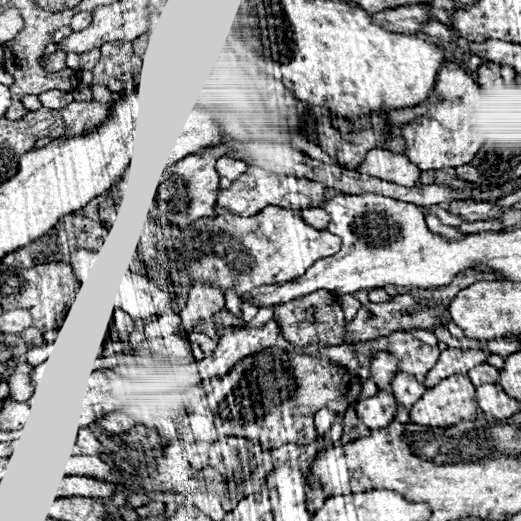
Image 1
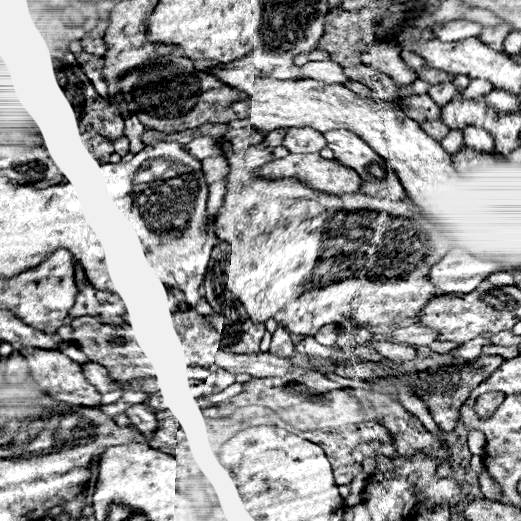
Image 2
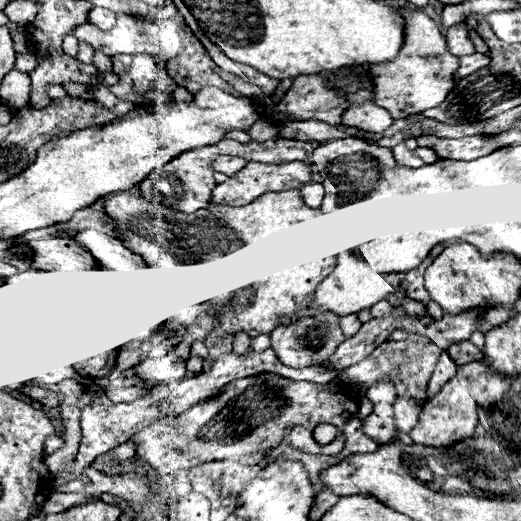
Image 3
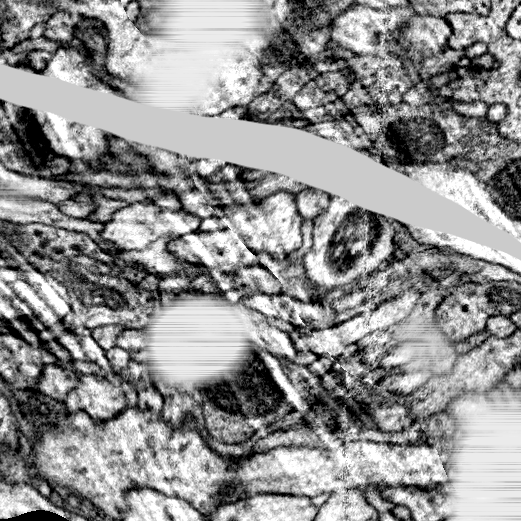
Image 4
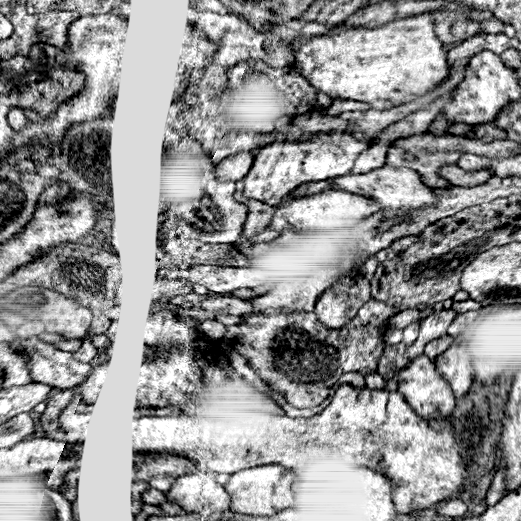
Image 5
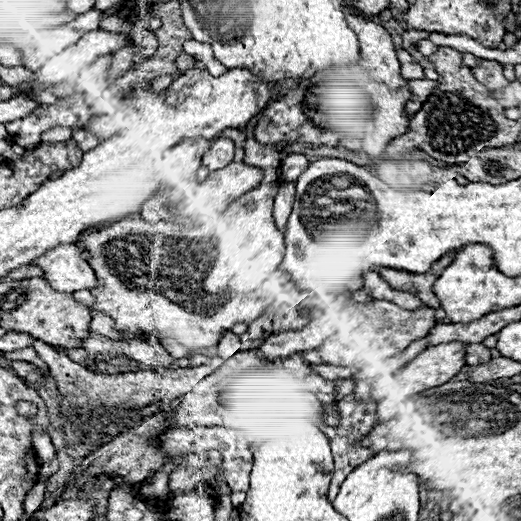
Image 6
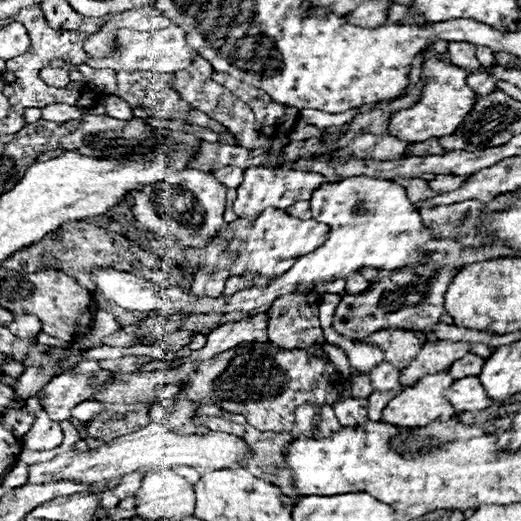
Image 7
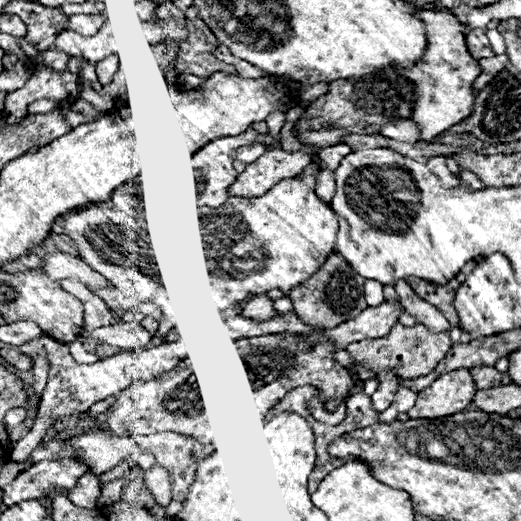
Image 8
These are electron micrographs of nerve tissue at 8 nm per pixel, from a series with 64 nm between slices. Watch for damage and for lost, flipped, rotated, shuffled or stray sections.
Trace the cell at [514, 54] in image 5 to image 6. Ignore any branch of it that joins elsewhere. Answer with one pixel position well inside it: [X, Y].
[421, 88]

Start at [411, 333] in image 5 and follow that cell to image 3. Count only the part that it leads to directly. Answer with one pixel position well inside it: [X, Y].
[407, 411]

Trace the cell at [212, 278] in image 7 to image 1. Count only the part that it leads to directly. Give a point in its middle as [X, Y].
[205, 301]

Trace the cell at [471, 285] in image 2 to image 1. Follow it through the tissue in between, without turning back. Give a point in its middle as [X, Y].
[140, 298]

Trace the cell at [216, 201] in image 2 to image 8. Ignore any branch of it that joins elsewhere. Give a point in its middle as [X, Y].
[325, 186]

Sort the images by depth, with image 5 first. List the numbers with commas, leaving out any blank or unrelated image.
5, 4, 7, 1, 3, 8, 6, 2

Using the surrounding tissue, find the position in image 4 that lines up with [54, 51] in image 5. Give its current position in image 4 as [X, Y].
[463, 51]

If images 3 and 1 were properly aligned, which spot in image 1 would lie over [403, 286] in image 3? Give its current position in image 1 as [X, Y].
[425, 306]

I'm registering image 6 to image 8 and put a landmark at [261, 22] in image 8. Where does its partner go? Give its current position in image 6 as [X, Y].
[231, 20]

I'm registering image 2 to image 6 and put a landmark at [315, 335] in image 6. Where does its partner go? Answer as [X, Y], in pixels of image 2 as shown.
[229, 365]

